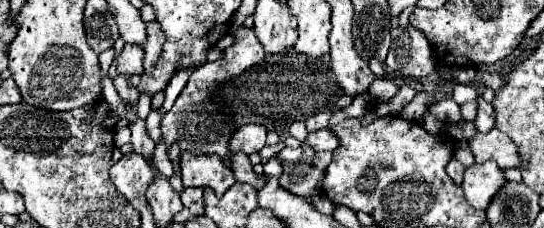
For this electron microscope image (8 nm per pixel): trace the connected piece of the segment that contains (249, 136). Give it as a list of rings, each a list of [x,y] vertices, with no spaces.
[[[255,123],[243,125],[233,131],[233,135],[229,139],[229,149],[251,155],[251,153],[259,151],[261,147],[265,147],[265,133],[267,133],[267,129],[263,125],[255,125]]]

